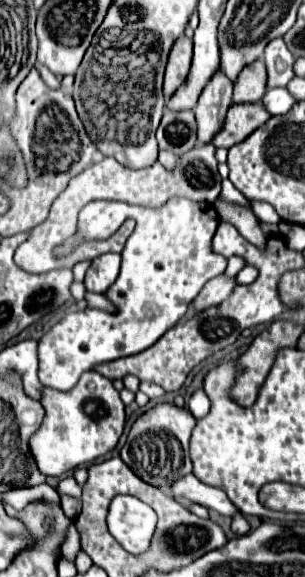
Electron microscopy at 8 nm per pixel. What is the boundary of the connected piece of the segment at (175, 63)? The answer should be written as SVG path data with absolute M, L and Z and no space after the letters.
M180 36L172 52L168 56L168 66L166 66L166 76L164 76L164 96L172 96L174 90L186 80L188 70L192 64L192 40L186 36Z

